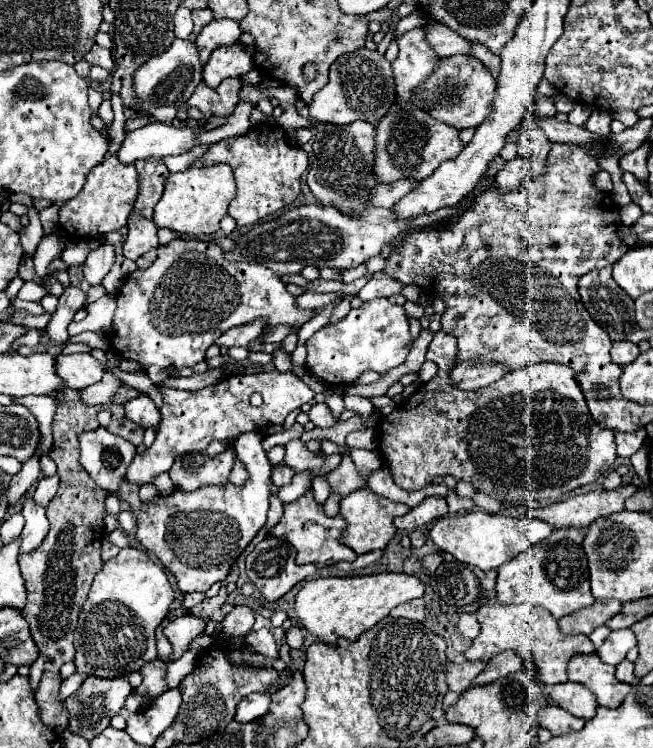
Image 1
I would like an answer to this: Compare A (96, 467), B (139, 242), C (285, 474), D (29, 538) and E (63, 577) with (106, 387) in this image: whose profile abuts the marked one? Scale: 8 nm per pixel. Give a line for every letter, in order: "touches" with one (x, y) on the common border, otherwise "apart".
A: apart
B: apart
C: apart
D: apart
E: touches (92, 404)

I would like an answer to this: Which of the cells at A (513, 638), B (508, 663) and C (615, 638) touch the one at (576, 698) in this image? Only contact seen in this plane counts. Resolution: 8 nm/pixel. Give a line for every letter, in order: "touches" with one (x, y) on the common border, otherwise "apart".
A: touches (557, 683)
B: apart
C: apart

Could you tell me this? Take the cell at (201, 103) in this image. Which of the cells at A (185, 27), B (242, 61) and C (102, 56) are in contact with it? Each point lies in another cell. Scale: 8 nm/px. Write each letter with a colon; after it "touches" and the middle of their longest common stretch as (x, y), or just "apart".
A: apart
B: touches (220, 83)
C: apart

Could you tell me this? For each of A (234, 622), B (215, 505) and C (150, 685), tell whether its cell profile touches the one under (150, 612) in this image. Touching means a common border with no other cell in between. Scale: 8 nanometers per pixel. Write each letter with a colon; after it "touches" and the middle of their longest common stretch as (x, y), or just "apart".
A: apart
B: touches (155, 558)
C: touches (148, 662)

